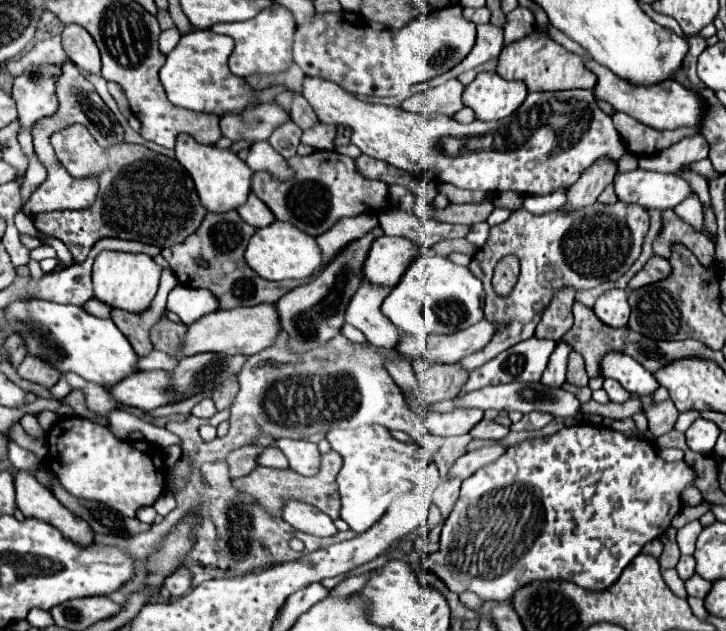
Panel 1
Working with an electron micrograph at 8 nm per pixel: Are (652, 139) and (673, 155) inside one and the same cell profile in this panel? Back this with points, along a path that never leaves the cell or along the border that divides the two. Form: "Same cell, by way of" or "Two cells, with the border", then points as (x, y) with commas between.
Two cells, with the border (638, 157), (640, 155), (651, 155), (661, 152), (661, 150), (665, 150), (665, 148), (669, 148), (669, 146), (682, 140), (682, 137), (692, 135)

